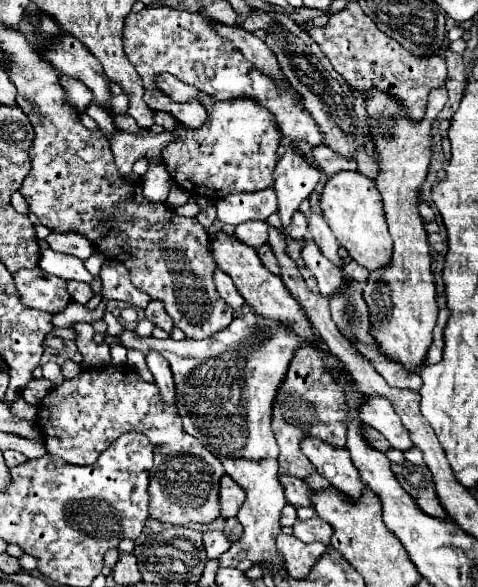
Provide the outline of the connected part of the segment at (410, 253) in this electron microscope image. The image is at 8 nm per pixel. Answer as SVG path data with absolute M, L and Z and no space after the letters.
M445 87L433 89L429 93L425 117L421 121L413 123L413 119L405 119L405 109L401 107L401 103L397 103L397 99L393 99L393 95L385 95L385 91L383 93L381 91L367 91L367 99L365 99L365 109L367 109L367 117L369 117L369 131L371 131L371 139L373 139L375 153L377 153L377 165L379 165L375 185L383 197L385 219L387 219L389 233L393 239L393 257L391 257L391 263L387 267L379 267L379 269L369 271L369 279L365 281L363 295L365 295L365 301L369 305L371 335L377 339L377 343L385 355L389 355L393 361L399 361L409 371L419 371L419 367L423 365L425 353L431 345L431 331L435 327L437 313L439 313L437 291L435 291L433 273L431 273L431 257L429 257L425 221L423 221L417 207L419 207L419 189L421 189L423 181L427 179L429 165L431 165L431 147L433 147L431 127L439 115L439 111L445 107L445 103L447 103L447 89Z

